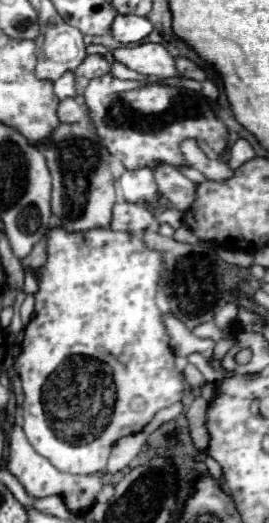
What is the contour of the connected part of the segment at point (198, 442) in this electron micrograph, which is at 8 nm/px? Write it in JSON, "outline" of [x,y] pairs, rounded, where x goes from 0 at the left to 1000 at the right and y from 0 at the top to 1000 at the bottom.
{"outline":[[[725,761],[717,772],[695,784],[695,807],[703,807],[703,830],[717,841],[717,853],[747,864],[777,853],[777,826],[770,826],[770,780],[777,772],[755,761]]]}

